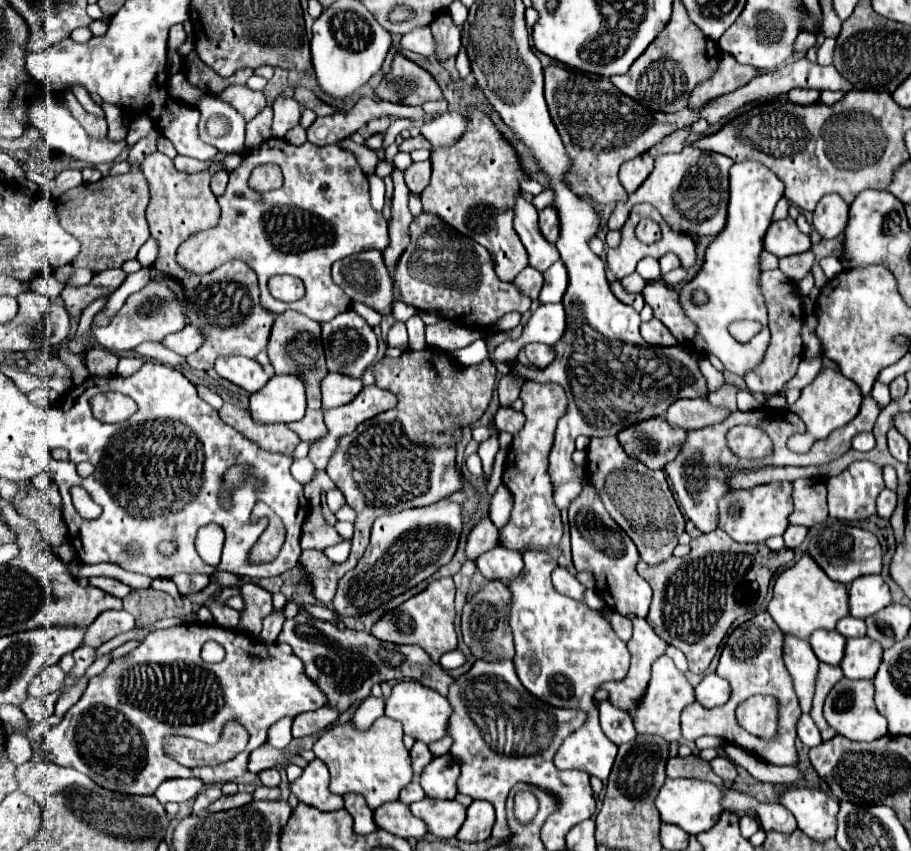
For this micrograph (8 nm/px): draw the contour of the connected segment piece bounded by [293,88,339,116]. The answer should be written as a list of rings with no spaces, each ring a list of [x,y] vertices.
[[[295,88],[295,96],[293,96],[293,98],[295,98],[303,108],[313,110],[317,116],[329,116],[329,114],[339,112],[339,110],[323,104],[323,102],[321,102],[311,90],[307,90],[307,88]]]

